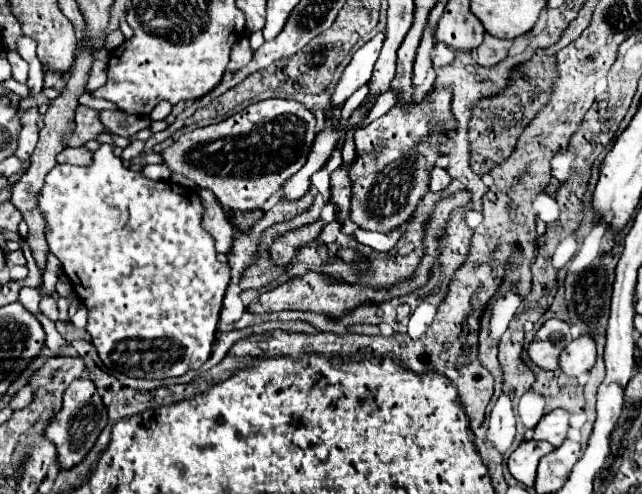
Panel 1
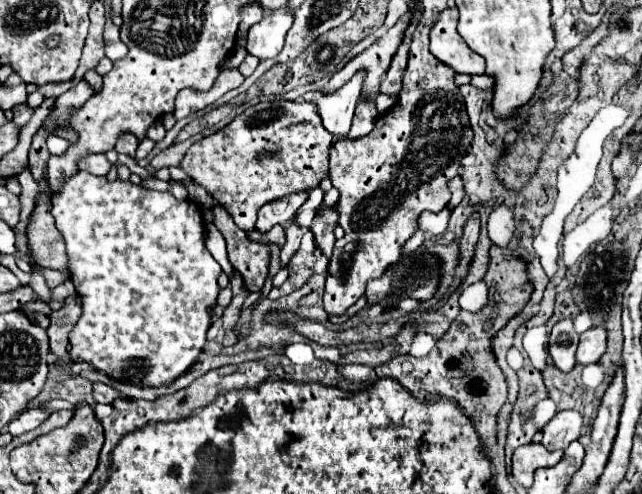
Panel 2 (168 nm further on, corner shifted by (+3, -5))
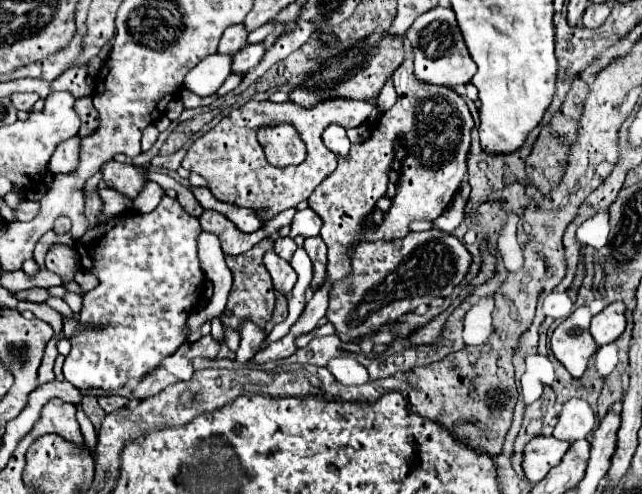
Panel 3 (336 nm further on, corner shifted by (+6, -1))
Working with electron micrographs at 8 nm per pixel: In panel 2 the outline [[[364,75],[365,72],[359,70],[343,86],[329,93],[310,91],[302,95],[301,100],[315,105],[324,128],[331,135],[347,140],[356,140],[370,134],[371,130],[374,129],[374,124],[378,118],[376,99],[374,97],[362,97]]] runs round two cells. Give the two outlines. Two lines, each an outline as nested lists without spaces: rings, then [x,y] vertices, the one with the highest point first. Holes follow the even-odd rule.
[[[359,70],[343,86],[329,93],[310,91],[302,95],[301,100],[315,105],[324,128],[331,135],[345,138],[349,132],[354,110],[362,99],[364,75]]]
[[[362,97],[359,100],[350,130],[345,139],[356,140],[357,138],[370,134],[374,129],[374,124],[378,118],[376,99],[374,97]]]

